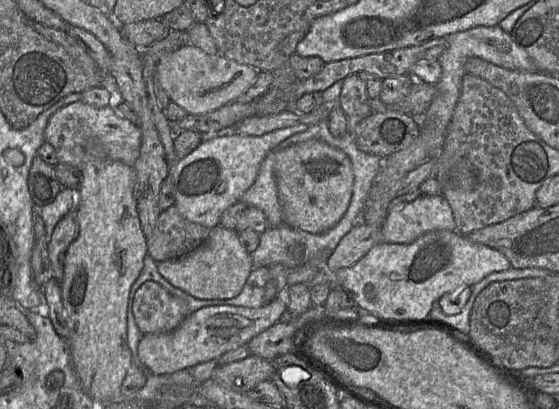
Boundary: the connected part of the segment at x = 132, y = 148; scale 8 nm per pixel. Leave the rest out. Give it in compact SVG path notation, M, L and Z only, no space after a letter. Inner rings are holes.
M81 100L56 111L47 123L44 137L54 147L58 162L80 170L90 160L111 159L133 166L141 146L138 124L120 116L112 106L95 107Z

